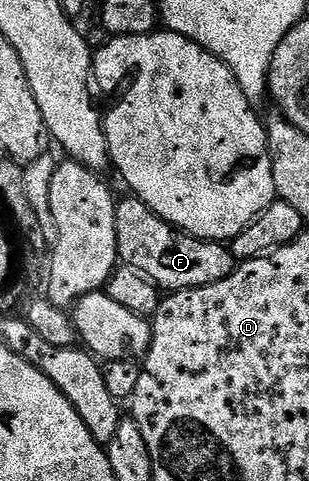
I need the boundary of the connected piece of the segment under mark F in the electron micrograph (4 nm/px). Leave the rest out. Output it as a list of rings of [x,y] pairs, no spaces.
[[[129,195],[126,196],[126,201],[123,199],[117,201],[117,210],[115,211],[115,231],[117,232],[117,256],[122,262],[131,267],[139,267],[139,271],[143,271],[143,275],[147,275],[156,283],[162,290],[176,291],[178,289],[194,289],[195,287],[207,287],[211,283],[219,283],[219,279],[227,279],[227,275],[231,275],[235,268],[235,258],[233,250],[228,244],[219,241],[201,241],[198,237],[193,237],[189,233],[182,233],[180,229],[174,229],[173,226],[168,225],[162,217],[152,213],[147,206],[145,206],[139,198]]]

